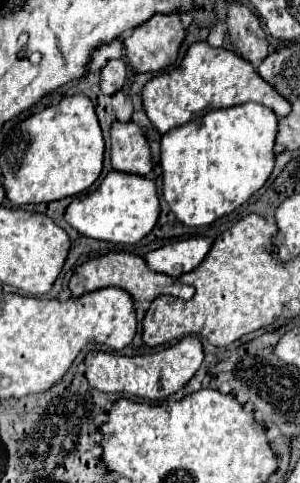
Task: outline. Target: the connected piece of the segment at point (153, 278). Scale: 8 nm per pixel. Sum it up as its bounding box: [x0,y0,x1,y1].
[68,253,194,301]

